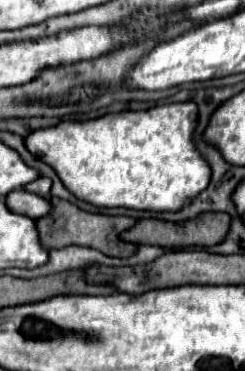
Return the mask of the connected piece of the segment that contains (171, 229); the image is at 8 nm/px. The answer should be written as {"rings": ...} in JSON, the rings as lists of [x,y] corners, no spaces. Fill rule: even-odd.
{"rings":[[[201,213],[195,219],[189,221],[181,221],[181,223],[169,223],[169,221],[161,221],[161,219],[139,219],[131,229],[121,233],[123,241],[129,243],[145,243],[145,245],[161,245],[161,247],[191,247],[191,245],[201,245],[201,247],[209,247],[215,245],[219,241],[223,241],[225,233],[229,231],[229,215],[227,213]]]}

